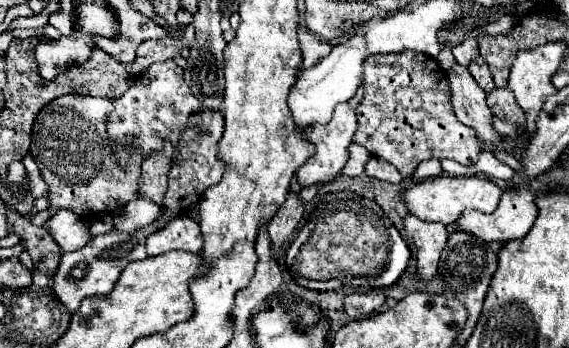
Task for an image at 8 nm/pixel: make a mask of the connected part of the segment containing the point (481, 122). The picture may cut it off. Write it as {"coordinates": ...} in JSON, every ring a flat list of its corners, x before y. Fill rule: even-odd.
{"coordinates":[[455,63,447,71,447,79,451,87,451,105,457,119,463,125,473,127,483,143,505,149,507,139,497,135,497,131,493,131,491,125,493,115,489,113,489,107,485,103,485,91,481,91,477,81,469,75,469,69]]}

